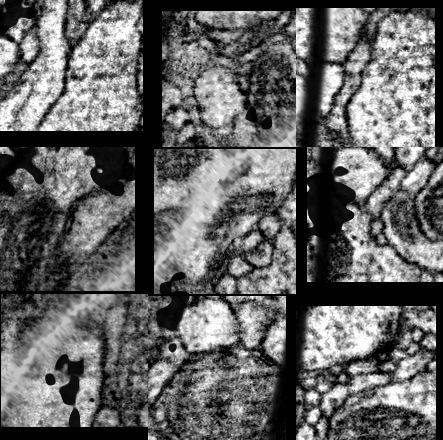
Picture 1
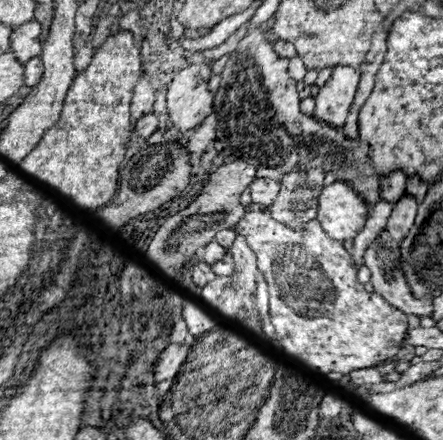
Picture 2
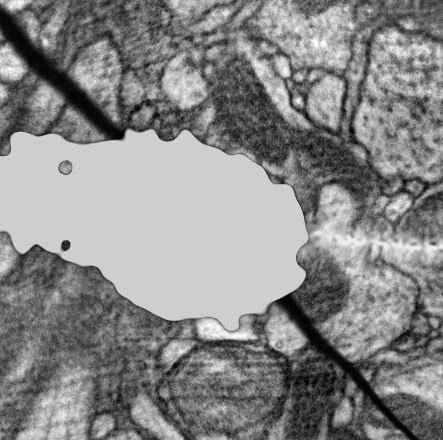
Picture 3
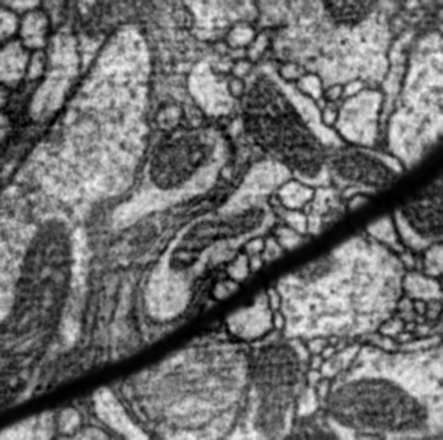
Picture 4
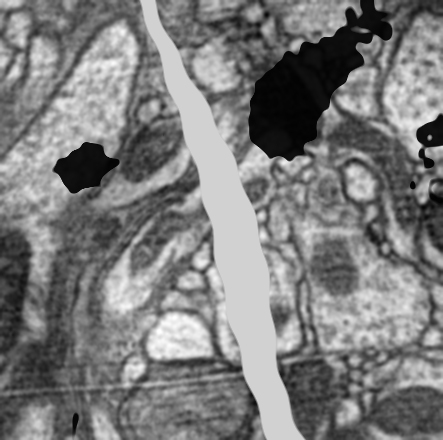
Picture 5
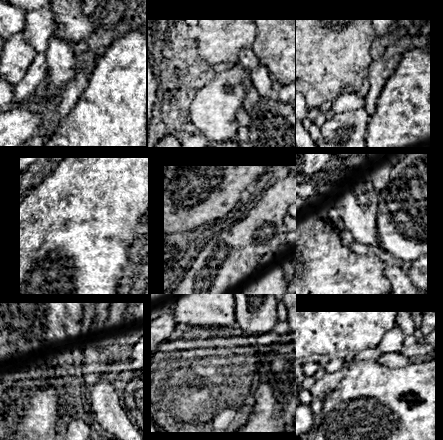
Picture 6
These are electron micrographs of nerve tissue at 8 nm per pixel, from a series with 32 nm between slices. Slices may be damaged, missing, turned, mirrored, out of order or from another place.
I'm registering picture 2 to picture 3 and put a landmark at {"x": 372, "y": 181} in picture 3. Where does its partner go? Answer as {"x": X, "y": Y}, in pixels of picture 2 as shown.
{"x": 373, "y": 181}

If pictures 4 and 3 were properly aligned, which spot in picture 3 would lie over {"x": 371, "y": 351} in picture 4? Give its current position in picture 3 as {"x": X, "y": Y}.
{"x": 388, "y": 368}

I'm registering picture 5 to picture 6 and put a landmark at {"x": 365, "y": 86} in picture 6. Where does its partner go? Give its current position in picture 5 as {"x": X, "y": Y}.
{"x": 377, "y": 44}

